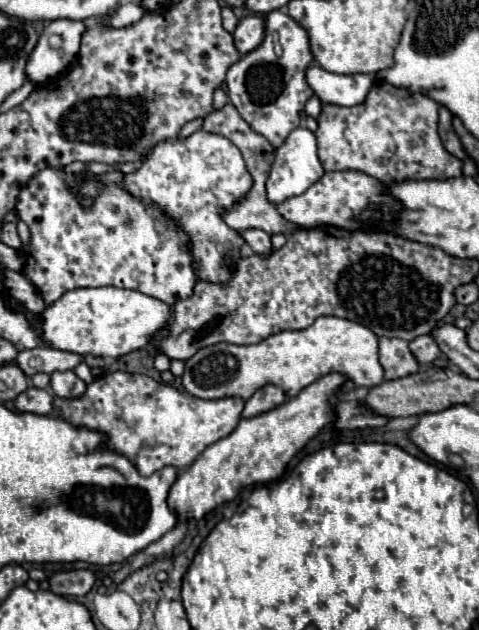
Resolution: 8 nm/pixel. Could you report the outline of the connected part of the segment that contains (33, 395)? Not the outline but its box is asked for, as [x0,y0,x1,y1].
[16,386,52,414]

